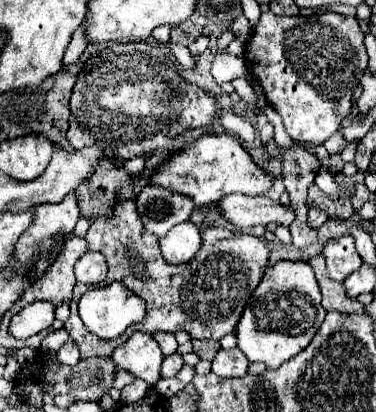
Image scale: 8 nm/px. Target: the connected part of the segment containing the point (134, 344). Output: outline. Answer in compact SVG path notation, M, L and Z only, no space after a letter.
M134 333L124 345L116 347L112 359L118 369L130 371L148 385L154 385L160 379L160 365L164 355L152 335Z

